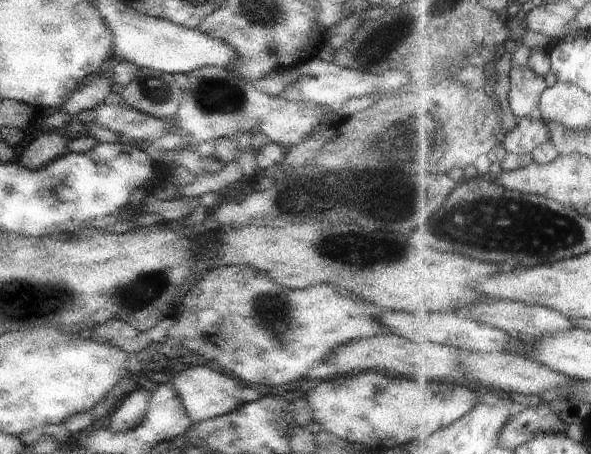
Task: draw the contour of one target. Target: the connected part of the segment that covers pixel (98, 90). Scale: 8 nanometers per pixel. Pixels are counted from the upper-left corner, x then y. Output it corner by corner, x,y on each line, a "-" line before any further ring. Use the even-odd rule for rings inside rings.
95,76
86,84
81,89
77,89
61,109
62,112
68,113
73,119
77,119
77,115
86,110
97,109
103,103
105,97
111,93
115,82
113,78

